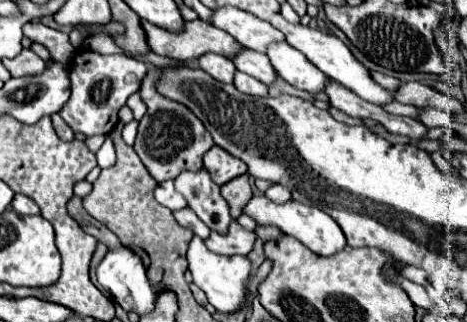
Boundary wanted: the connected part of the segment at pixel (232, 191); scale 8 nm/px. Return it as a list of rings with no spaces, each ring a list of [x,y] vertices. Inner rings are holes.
[[[249,174],[237,176],[235,180],[229,180],[227,184],[223,184],[221,186],[221,194],[229,202],[229,206],[231,206],[231,216],[237,218],[241,214],[241,208],[253,196],[251,194],[251,186],[249,186]]]

